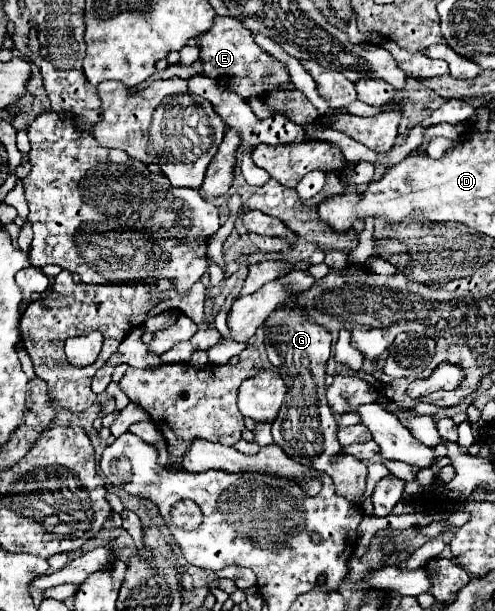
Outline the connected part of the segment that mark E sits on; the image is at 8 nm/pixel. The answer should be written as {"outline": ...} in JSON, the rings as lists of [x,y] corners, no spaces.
{"outline":[[[216,17],[212,29],[200,37],[200,59],[208,77],[224,81],[244,99],[258,97],[262,91],[270,91],[288,81],[288,69],[278,59],[262,51],[254,43],[252,33],[246,31],[246,27],[242,27],[242,23],[232,17]]]}

